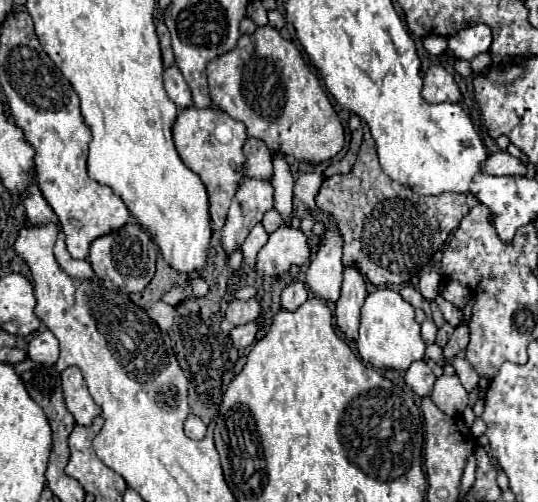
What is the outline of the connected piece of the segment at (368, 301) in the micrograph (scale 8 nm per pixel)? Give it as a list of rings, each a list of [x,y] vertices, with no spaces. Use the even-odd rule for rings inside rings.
[[[379,288],[365,298],[365,304],[361,306],[361,326],[357,340],[357,350],[363,362],[377,370],[407,370],[413,362],[423,360],[425,348],[427,344],[421,338],[421,328],[415,320],[413,306],[395,290]]]

